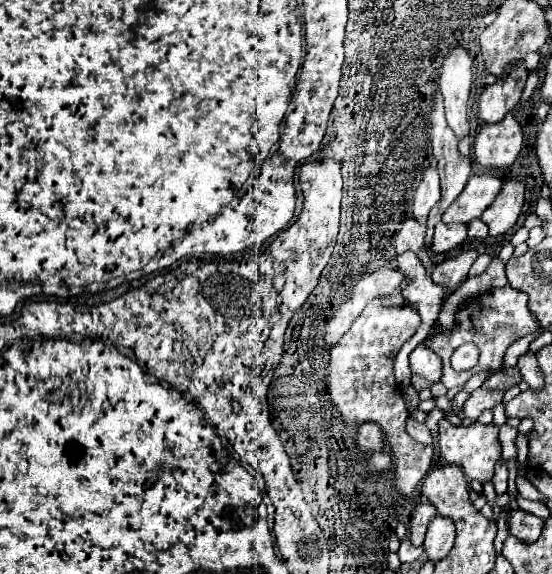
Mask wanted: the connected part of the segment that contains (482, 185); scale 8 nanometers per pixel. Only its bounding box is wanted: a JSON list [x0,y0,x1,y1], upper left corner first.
[443,175,501,225]

